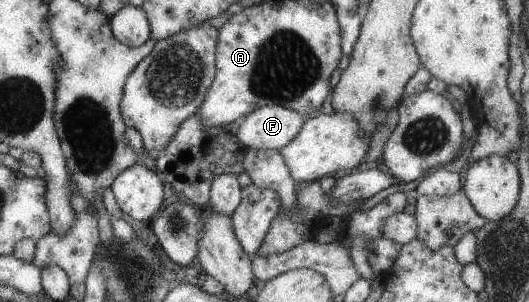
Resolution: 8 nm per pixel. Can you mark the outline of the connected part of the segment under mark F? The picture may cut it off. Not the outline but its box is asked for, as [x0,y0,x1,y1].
[236,106,305,150]

